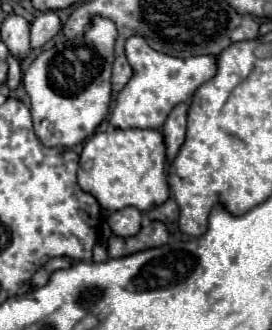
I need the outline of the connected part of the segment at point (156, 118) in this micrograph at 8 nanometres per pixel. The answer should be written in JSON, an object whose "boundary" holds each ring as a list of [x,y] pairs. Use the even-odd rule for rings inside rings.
{"boundary":[[[133,35],[125,43],[125,55],[129,65],[133,67],[133,77],[117,95],[115,107],[111,111],[109,123],[119,129],[161,129],[167,115],[177,103],[189,101],[193,93],[213,77],[213,69],[217,69],[217,55],[197,55],[197,57],[171,57],[165,53],[157,53],[149,49],[147,41],[141,35]]]}

